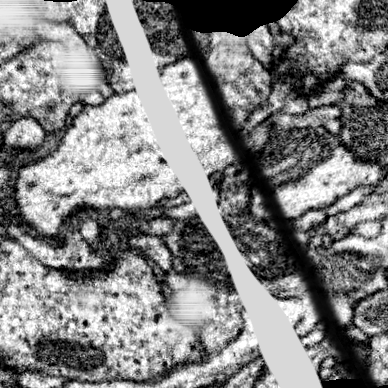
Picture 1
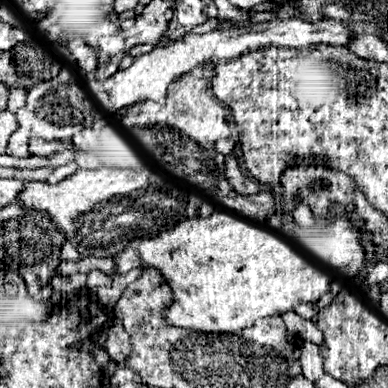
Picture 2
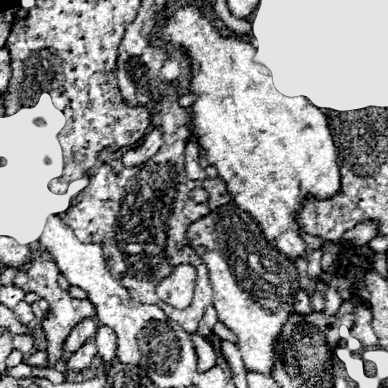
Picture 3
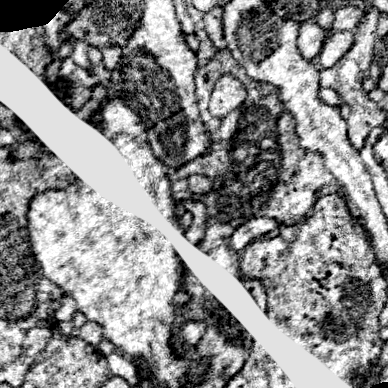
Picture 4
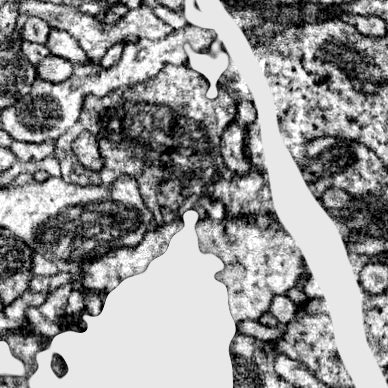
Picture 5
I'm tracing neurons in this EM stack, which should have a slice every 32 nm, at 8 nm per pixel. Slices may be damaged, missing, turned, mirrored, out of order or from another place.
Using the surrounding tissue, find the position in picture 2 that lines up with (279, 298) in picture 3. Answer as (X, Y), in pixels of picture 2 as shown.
(81, 232)

